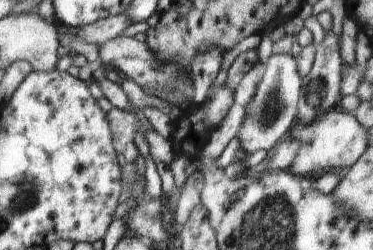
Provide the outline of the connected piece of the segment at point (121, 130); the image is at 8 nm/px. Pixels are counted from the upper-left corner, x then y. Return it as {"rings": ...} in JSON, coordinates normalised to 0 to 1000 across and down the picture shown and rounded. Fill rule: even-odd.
{"rings":[[[265,392],[257,404],[284,456],[306,552],[308,604],[324,604],[349,564],[359,572],[359,544],[370,516],[389,532],[378,480],[359,452],[335,452],[332,440],[311,432],[287,392]]]}

